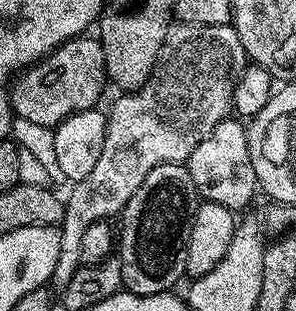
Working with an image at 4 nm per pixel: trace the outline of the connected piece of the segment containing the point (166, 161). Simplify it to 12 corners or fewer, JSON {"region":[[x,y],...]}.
{"region":[[233,24],[171,28],[152,75],[108,109],[73,182],[55,290],[84,231],[148,171],[189,162],[248,64]]}

